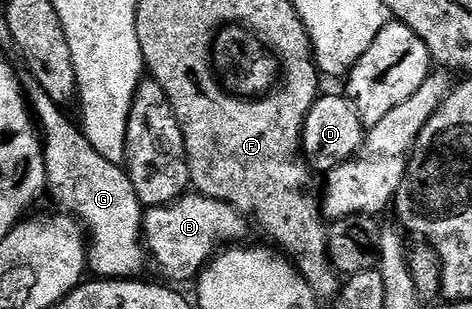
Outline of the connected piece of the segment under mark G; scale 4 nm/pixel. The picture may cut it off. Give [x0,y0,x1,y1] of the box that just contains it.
[26,86,146,280]

